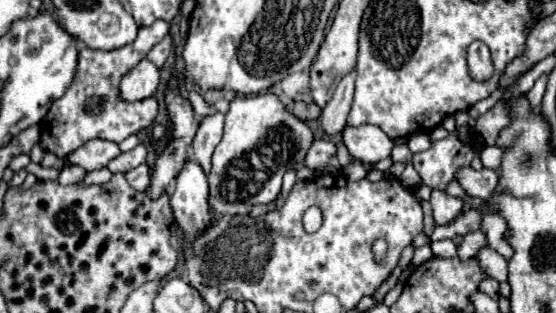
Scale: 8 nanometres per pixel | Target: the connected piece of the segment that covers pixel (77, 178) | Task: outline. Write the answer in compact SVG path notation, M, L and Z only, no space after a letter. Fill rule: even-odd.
M70 165L70 167L62 169L62 173L58 177L58 183L60 185L72 185L72 183L80 183L84 177L86 177L86 171L82 167Z

